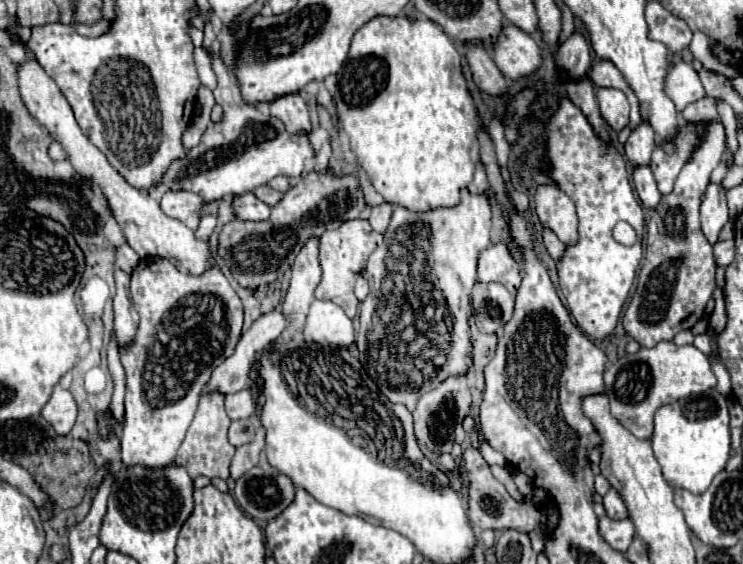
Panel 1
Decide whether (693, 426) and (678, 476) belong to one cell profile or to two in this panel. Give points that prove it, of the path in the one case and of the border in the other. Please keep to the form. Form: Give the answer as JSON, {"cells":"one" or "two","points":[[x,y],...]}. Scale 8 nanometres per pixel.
{"cells":"one","points":[[686,439],[679,476]]}

